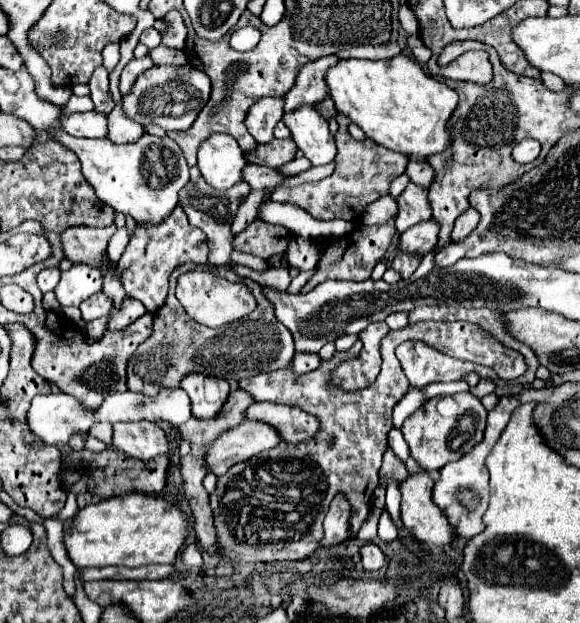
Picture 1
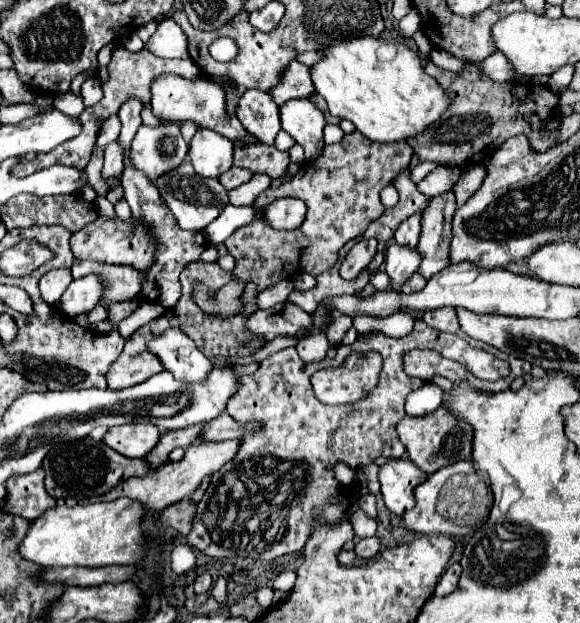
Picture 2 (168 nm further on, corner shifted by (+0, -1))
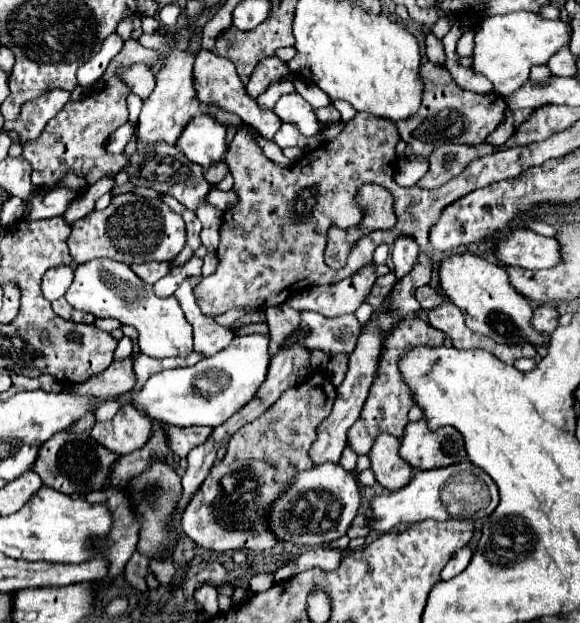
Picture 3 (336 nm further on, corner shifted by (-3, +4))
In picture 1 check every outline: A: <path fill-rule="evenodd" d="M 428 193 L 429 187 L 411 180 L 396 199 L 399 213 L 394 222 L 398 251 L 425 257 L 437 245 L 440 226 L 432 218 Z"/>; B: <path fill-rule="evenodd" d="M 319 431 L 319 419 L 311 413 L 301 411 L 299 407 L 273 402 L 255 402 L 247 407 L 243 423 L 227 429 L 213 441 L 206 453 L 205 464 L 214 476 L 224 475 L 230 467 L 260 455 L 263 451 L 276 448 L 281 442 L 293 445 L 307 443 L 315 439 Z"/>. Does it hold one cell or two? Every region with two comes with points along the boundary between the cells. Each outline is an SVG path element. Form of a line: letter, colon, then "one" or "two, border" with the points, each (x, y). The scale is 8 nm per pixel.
A: two, border (431, 218), (410, 226), (398, 235)
B: two, border (245, 418), (266, 422), (283, 441)

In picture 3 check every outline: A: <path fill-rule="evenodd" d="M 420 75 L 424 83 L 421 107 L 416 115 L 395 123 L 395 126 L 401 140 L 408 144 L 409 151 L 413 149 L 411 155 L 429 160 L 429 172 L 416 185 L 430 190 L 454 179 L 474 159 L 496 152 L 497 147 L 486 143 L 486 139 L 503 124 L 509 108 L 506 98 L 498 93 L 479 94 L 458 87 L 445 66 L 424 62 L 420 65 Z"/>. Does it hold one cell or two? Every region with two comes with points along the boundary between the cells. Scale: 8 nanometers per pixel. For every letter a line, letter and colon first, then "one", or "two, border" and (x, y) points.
A: two, border (485, 143), (469, 145), (446, 142), (437, 146), (428, 158)

